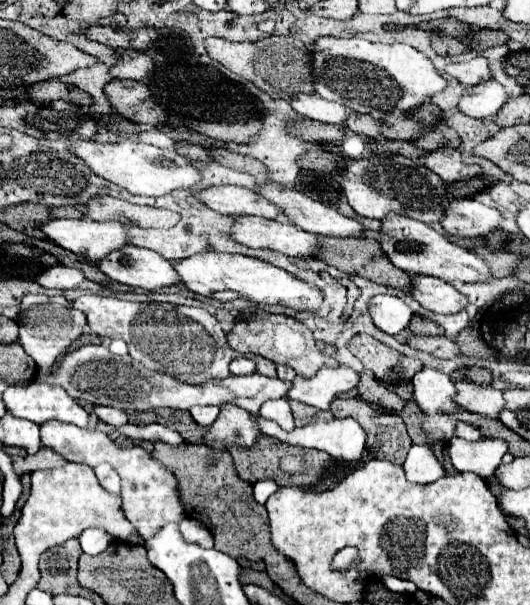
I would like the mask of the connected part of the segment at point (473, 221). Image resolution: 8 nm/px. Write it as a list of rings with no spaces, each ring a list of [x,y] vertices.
[[[474,198],[452,200],[440,226],[454,236],[486,236],[500,228],[502,214],[496,208],[484,206]]]

